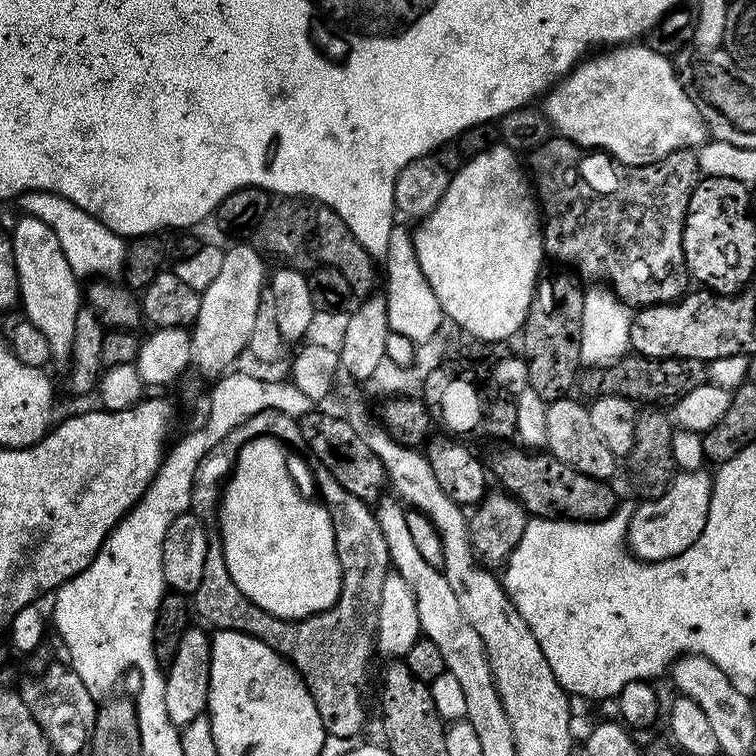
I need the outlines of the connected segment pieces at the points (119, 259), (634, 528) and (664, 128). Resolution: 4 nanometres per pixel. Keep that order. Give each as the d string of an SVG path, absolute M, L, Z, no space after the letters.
M25 192L19 197L20 210L27 215L34 216L50 226L62 245L63 253L70 268L76 272L77 277L85 278L112 278L124 267L125 237L111 232L102 222L98 222L86 210L74 206L64 196L53 192Z
M684 472L673 476L666 491L654 500L644 500L635 505L632 521L628 524L630 548L639 559L669 560L682 550L698 542L698 534L706 526L708 507L712 497L712 476L704 472Z
M644 42L612 46L589 55L567 76L557 80L543 100L542 111L548 117L549 125L565 140L585 150L606 152L613 160L621 160L624 164L653 164L666 158L666 154L674 154L683 148L699 149L706 140L704 122L695 109L693 97L680 83L673 61L648 48Z

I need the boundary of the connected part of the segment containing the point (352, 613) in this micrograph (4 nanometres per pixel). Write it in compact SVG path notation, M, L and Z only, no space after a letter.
M365 501L347 502L336 516L340 516L340 532L344 532L344 536L340 536L340 545L336 547L336 552L348 552L348 560L340 565L344 581L338 598L324 612L316 612L305 620L283 620L276 624L274 614L262 610L254 602L242 602L236 592L218 592L218 570L222 570L220 560L224 554L211 552L209 548L206 550L206 562L202 566L202 572L206 572L206 580L202 580L196 587L194 612L205 620L205 625L213 624L213 629L216 630L241 632L250 638L258 638L258 642L266 642L266 646L284 657L310 690L310 698L314 698L314 706L318 706L318 718L322 718L325 733L348 742L351 741L351 736L358 735L364 728L364 683L368 680L368 663L374 657L378 610L382 602L382 586L390 574L390 561L386 540L379 529L375 511Z

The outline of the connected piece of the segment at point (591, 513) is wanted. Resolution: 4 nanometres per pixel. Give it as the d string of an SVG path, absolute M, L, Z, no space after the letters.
M500 446L492 457L487 457L486 467L494 477L501 489L509 495L514 496L516 500L524 507L529 517L532 518L552 518L560 517L565 520L578 520L581 522L591 522L594 520L604 520L612 515L618 507L616 492L611 487L609 481L590 478L570 466L566 466L562 461L557 460L551 454L545 454L540 450L525 450L523 447L508 448L512 446Z

